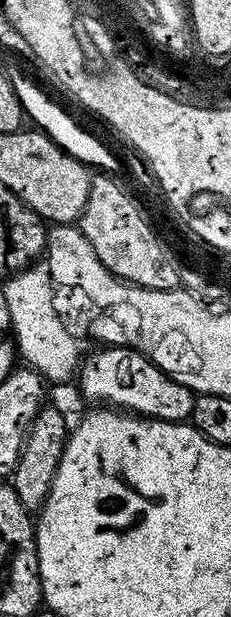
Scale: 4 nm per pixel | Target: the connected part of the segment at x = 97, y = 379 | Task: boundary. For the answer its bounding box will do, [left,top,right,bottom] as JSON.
[77,347,196,424]

